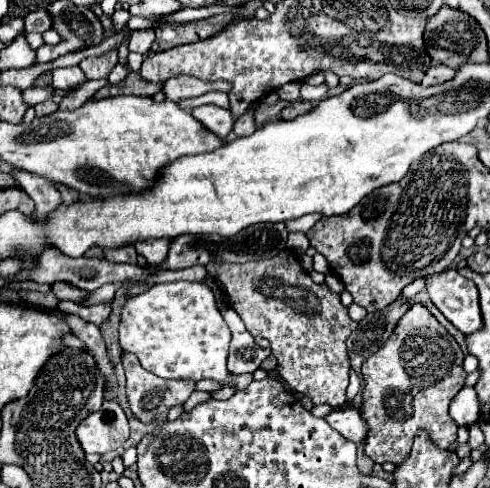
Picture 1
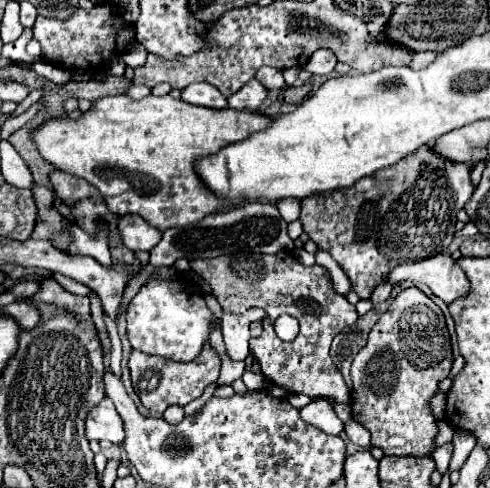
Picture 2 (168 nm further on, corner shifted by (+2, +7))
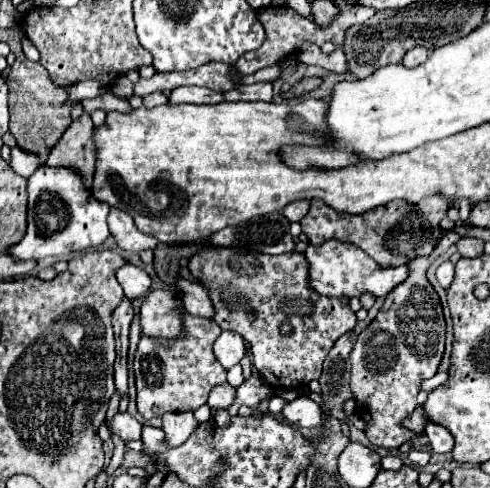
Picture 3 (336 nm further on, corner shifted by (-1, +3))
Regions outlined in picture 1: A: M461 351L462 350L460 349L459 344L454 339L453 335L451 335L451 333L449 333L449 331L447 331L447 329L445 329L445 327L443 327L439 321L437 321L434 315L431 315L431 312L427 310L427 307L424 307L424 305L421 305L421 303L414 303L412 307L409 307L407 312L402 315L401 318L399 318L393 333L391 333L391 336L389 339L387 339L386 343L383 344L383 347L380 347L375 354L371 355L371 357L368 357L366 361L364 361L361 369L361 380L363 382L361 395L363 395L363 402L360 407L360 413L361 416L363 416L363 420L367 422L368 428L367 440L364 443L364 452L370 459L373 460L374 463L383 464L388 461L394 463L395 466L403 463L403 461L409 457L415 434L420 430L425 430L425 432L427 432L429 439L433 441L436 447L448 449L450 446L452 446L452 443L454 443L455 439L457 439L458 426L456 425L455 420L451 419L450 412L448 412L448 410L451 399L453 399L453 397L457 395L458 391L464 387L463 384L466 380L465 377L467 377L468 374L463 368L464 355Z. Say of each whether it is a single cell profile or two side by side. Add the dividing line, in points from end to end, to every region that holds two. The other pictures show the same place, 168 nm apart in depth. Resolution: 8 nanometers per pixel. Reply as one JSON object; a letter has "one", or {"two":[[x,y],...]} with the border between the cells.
{"A":"one"}

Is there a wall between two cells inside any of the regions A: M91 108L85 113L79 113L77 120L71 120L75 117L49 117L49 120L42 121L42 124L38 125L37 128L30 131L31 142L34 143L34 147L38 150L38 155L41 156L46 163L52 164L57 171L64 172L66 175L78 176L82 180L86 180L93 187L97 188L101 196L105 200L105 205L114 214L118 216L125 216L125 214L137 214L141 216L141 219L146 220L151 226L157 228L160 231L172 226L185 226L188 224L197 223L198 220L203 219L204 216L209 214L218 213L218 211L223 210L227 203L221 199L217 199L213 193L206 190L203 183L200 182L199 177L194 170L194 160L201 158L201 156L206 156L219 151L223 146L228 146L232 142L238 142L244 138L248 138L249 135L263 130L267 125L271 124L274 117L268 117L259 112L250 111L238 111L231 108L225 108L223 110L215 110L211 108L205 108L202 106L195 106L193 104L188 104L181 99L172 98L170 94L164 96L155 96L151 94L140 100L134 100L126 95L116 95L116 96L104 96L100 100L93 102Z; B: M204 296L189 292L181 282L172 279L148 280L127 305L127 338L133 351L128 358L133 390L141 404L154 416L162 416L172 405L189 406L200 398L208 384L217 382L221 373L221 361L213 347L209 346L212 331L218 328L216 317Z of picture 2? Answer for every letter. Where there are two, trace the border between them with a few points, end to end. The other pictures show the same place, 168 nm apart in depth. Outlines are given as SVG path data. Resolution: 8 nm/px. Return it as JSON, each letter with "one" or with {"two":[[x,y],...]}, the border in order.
{"A":"one","B":{"two":[[208,346],[195,359],[188,362],[173,362],[158,355],[133,349]]}}

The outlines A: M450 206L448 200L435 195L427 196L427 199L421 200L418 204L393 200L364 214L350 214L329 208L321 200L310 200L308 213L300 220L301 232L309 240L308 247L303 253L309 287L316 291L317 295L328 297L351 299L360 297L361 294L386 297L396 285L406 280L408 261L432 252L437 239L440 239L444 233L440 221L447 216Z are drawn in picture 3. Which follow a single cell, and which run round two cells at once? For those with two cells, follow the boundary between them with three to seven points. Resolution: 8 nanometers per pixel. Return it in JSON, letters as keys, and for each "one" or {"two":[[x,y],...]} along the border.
{"A":{"two":[[309,242],[319,243],[328,238],[338,238],[355,243],[382,266],[406,265]]}}

